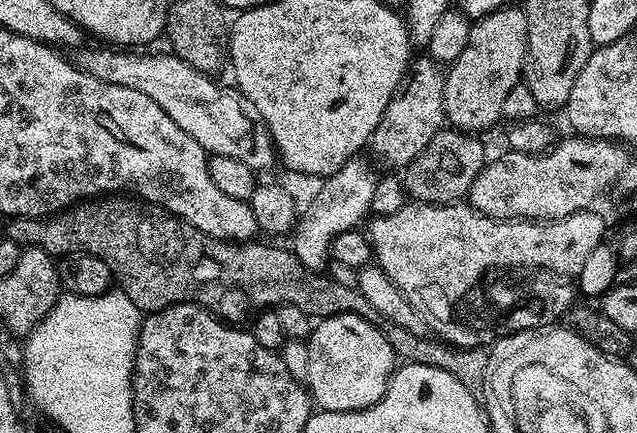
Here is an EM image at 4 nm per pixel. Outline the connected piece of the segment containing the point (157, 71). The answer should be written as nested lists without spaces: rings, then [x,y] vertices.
[[[100,45],[93,51],[77,50],[74,62],[81,71],[98,77],[110,85],[122,85],[126,89],[138,89],[146,93],[154,105],[159,105],[162,113],[174,121],[209,155],[234,157],[250,165],[250,169],[263,173],[267,167],[278,163],[278,148],[272,142],[266,121],[258,113],[258,105],[250,101],[235,86],[219,87],[211,74],[194,69],[176,55],[151,55],[148,49],[117,49],[112,45]]]

